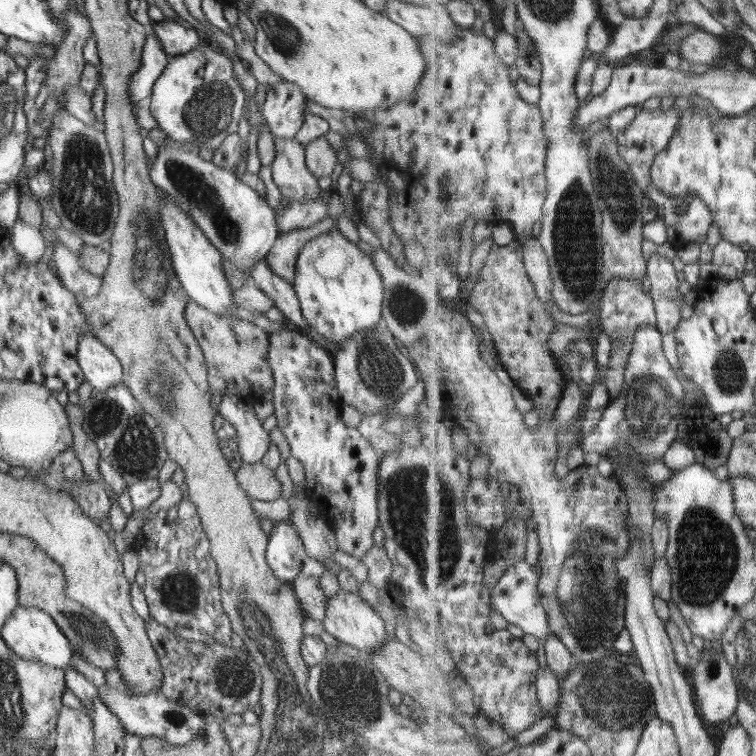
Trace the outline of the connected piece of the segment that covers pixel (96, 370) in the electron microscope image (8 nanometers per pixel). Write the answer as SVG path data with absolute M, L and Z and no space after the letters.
M86 333L78 339L76 360L85 381L98 393L106 393L123 381L120 361L92 334Z

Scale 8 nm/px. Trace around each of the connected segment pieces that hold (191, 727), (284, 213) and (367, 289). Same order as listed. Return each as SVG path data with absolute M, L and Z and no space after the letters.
M107 685L99 688L99 696L104 705L119 718L129 733L140 737L154 736L166 740L170 745L186 745L199 737L205 727L204 715L189 709L186 705L165 698L160 691L150 690L148 695L128 696L123 689L116 690Z
M322 200L304 202L284 202L284 209L276 214L277 227L280 233L294 229L314 227L317 222L324 220L329 214L329 204Z
M338 229L315 236L301 248L292 283L304 321L324 340L342 345L358 333L376 330L383 322L381 274L372 256L346 239Z

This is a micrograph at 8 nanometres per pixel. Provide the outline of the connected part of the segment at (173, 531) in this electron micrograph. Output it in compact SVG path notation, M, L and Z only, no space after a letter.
M181 500L170 509L158 511L152 520L141 530L144 544L138 550L140 568L135 581L145 594L150 616L160 624L176 631L189 641L202 641L203 643L220 643L231 646L231 622L222 607L219 578L215 560L209 551L209 540L201 525L197 508L192 501Z

